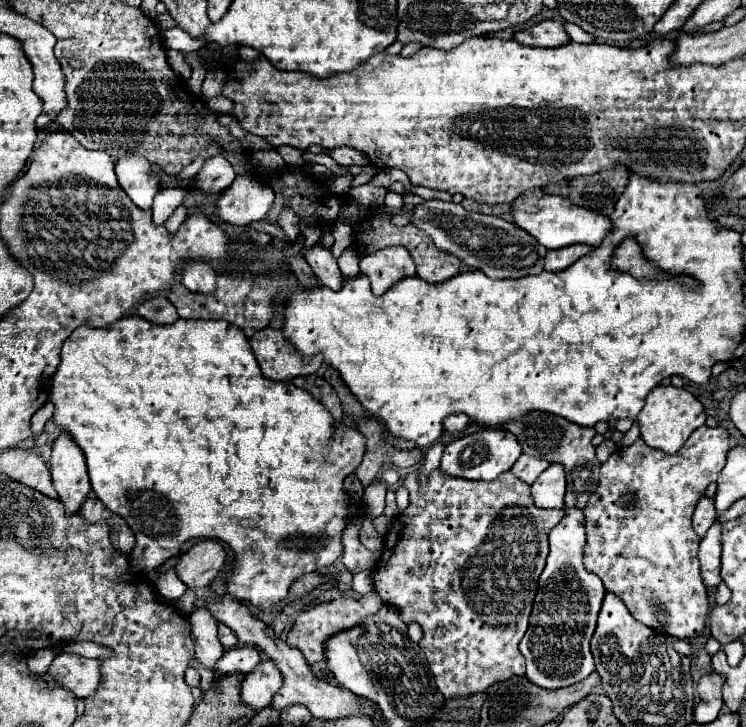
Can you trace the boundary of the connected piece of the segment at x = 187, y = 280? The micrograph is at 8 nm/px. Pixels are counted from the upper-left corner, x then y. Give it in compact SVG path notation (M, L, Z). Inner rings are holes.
M191 260L181 270L181 282L191 292L203 292L209 294L215 290L215 270L203 262L203 260Z

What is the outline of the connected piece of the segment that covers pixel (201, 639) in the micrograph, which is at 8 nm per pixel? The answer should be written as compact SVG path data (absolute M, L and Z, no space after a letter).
M197 608L191 616L191 638L193 638L193 644L195 644L195 660L211 670L215 676L217 676L217 662L219 658L223 656L225 648L221 646L219 642L219 636L217 636L217 618L205 610L205 608Z

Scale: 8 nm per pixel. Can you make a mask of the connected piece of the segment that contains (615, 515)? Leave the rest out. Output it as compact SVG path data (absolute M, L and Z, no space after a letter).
M723 426L697 428L677 454L665 454L655 448L647 448L643 440L637 440L629 448L617 450L603 466L599 486L589 496L585 506L587 520L587 544L583 548L583 564L589 572L595 572L607 592L613 592L623 600L635 620L647 624L653 630L663 630L669 636L695 640L703 634L709 616L707 588L699 570L699 542L691 526L691 516L703 492L713 484L725 466L729 452L729 432Z

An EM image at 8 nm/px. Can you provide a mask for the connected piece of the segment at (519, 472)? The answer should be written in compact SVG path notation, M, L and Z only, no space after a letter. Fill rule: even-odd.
M521 454L521 458L515 462L515 466L511 468L511 472L515 472L515 476L519 476L523 482L533 484L535 478L549 466L547 460L543 458L533 458L527 454Z

